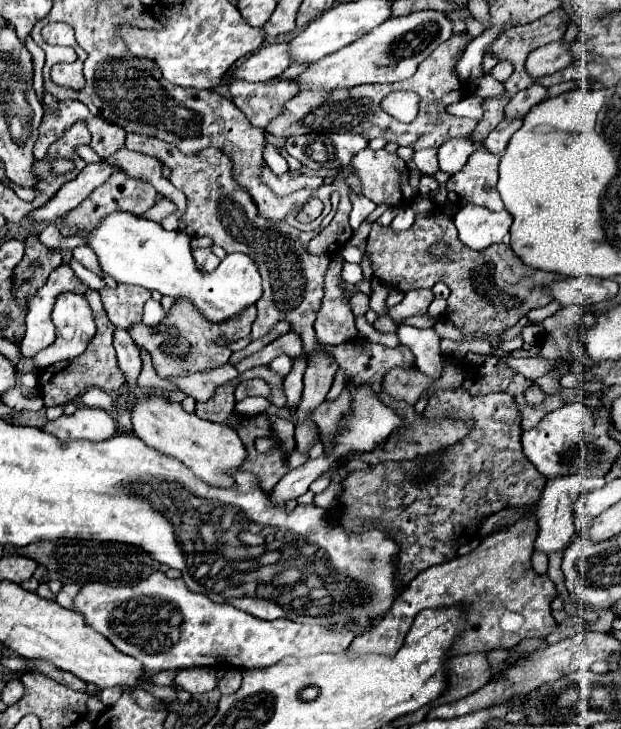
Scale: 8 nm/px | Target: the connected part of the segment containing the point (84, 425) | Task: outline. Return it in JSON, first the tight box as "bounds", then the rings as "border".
{"bounds":[45,407,117,441],"border":[[[79,407],[69,417],[61,415],[57,421],[49,421],[45,431],[53,433],[61,441],[75,441],[75,439],[105,441],[113,437],[113,433],[117,431],[117,425],[113,417],[103,409]]]}

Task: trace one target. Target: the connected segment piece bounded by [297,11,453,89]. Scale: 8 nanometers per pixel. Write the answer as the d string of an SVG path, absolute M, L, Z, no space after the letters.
M413 11L409 15L391 17L377 29L347 45L345 49L311 63L305 73L297 77L301 89L335 89L355 87L363 83L395 83L415 75L421 61L425 61L441 43L453 35L451 19L441 11Z

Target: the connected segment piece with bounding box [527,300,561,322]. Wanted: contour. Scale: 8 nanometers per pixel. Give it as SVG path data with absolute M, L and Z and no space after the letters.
M554 300L545 307L532 309L530 312L528 312L527 316L528 318L530 318L530 321L532 322L536 322L536 321L540 322L545 320L546 318L551 317L560 309L560 307L561 305Z

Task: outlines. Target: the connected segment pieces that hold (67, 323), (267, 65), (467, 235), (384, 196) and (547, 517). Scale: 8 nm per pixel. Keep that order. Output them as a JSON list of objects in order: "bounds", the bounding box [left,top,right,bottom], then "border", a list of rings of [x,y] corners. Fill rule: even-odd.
[{"bounds":[33,293,95,369],"border":[[[61,293],[55,301],[51,317],[57,327],[57,339],[33,359],[39,369],[81,355],[95,333],[89,303],[81,293]]]},{"bounds":[235,43,291,81],"border":[[[269,43],[261,47],[257,53],[247,57],[235,71],[235,79],[245,81],[267,81],[279,77],[291,65],[289,43]]]},{"bounds":[453,205,511,251],"border":[[[463,205],[453,215],[453,221],[459,231],[459,241],[475,251],[501,243],[511,227],[511,215],[507,211],[495,213],[477,205]]]},{"bounds":[351,149,415,207],"border":[[[363,149],[353,157],[351,165],[357,169],[365,197],[369,197],[373,203],[403,207],[413,201],[415,191],[409,185],[407,165],[397,153],[387,153],[385,149]]]},{"bounds":[535,475,581,555],"border":[[[573,475],[573,477],[561,477],[561,479],[549,479],[539,505],[537,505],[537,519],[539,519],[539,535],[535,541],[535,549],[549,555],[549,553],[563,553],[571,539],[575,537],[575,501],[581,495],[581,477]],[[541,515],[541,517],[539,517]]]}]

